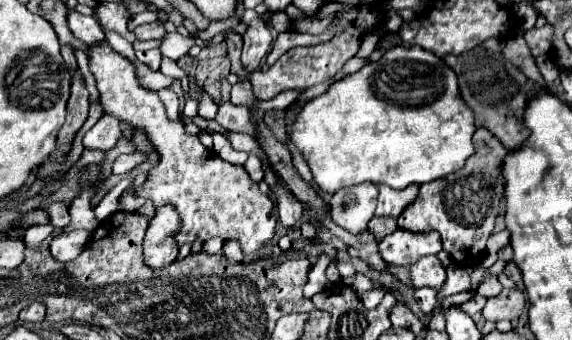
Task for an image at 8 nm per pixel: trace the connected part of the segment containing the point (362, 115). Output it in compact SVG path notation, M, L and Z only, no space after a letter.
M394 46L380 62L366 64L356 74L332 84L326 94L310 100L292 124L292 142L304 154L314 182L324 192L334 194L344 186L362 182L404 190L410 184L420 186L458 172L476 152L472 144L474 132L474 114L460 96L456 72L420 46Z

